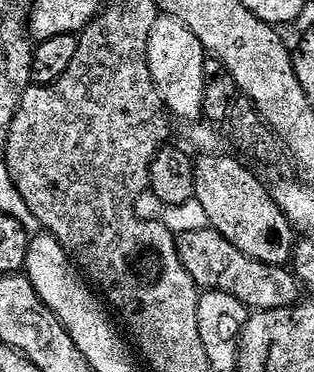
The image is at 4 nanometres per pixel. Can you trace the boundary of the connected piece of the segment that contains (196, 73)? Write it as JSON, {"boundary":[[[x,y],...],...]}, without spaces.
{"boundary":[[[174,16],[156,18],[147,37],[147,63],[151,69],[151,78],[155,81],[155,89],[172,115],[175,113],[179,118],[195,118],[199,113],[204,113],[203,58],[203,45],[189,27]]]}

